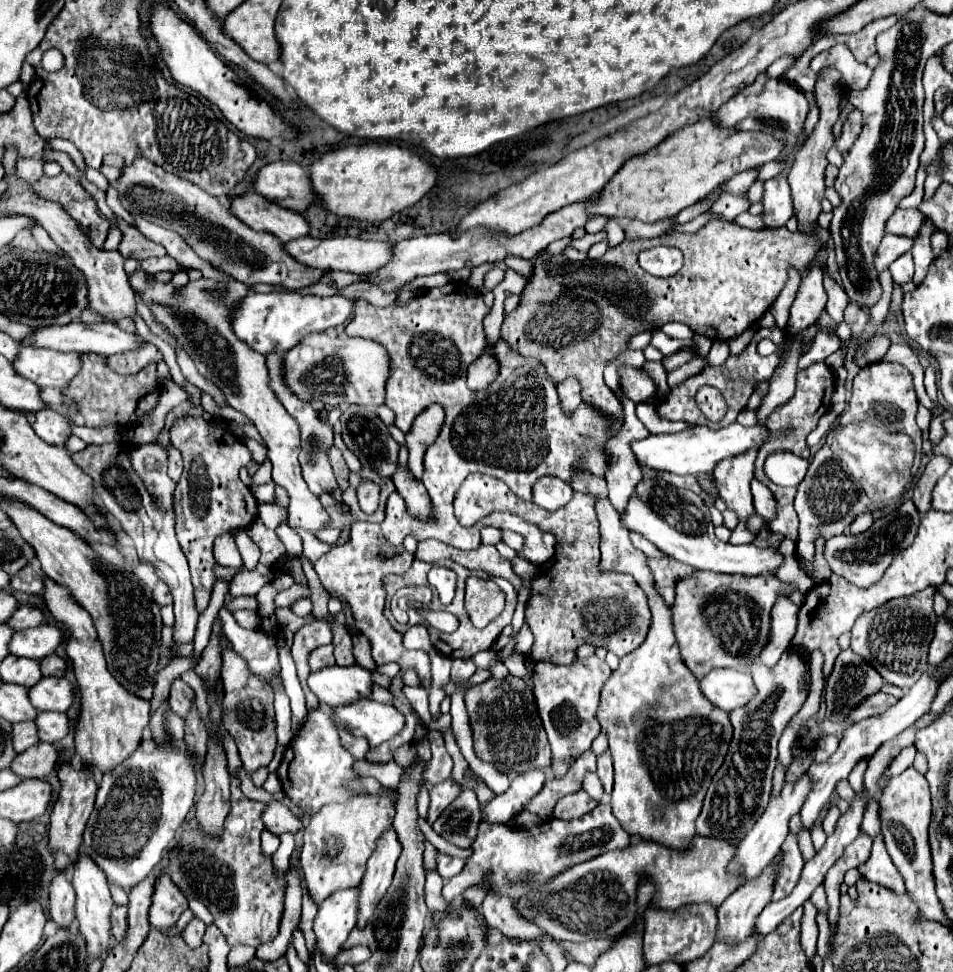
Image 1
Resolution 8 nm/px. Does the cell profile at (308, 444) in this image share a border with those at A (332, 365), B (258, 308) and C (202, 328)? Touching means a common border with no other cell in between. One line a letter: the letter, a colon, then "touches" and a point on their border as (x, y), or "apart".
A: touches (288, 386)
B: touches (274, 352)
C: touches (297, 424)

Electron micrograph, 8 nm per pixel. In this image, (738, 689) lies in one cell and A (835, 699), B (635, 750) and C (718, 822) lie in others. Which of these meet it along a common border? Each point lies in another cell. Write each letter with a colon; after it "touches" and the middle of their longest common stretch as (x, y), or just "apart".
A: apart
B: touches (710, 700)
C: touches (753, 697)

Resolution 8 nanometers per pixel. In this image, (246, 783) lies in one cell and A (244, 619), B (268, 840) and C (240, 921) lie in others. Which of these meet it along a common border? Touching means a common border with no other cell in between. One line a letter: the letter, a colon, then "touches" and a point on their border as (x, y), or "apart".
A: apart
B: apart
C: touches (243, 792)

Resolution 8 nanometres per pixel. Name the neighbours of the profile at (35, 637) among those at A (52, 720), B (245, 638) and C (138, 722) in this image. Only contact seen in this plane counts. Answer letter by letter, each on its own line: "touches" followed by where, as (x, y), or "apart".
A: apart
B: apart
C: touches (59, 626)

